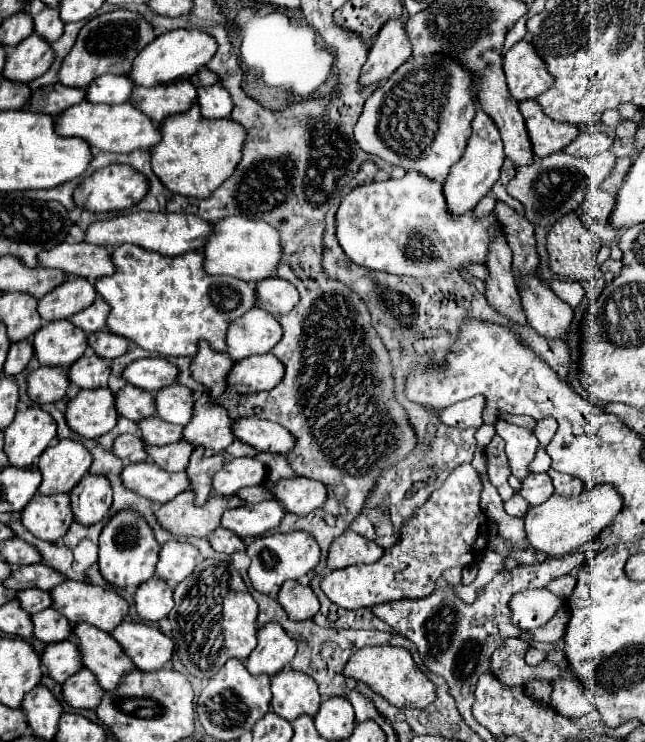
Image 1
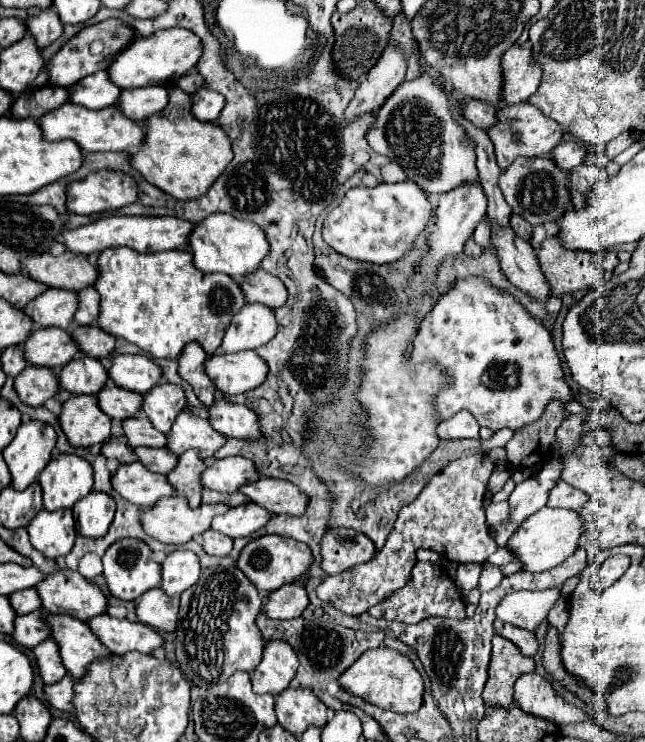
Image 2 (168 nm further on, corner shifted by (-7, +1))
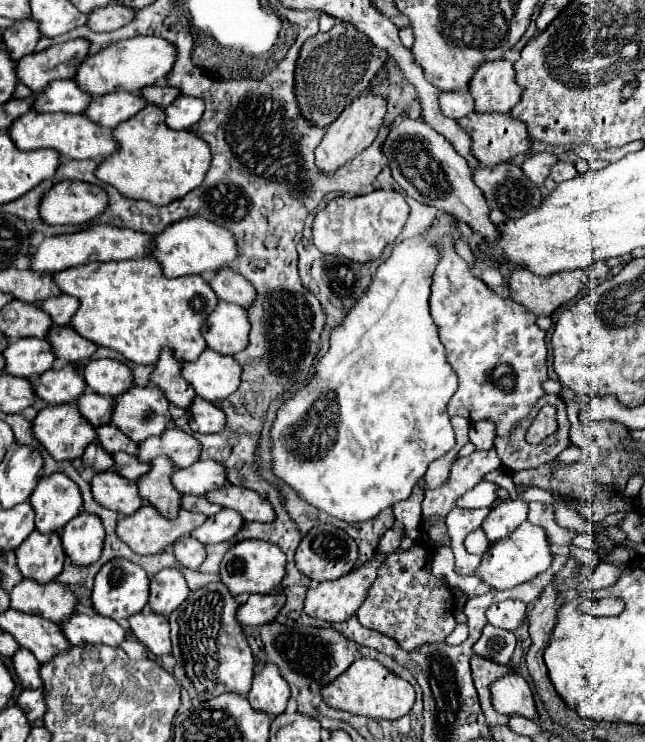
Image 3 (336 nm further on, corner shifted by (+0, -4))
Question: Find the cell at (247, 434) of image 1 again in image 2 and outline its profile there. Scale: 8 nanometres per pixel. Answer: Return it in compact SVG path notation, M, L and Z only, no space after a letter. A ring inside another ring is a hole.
M214 400L208 416L214 430L228 438L242 438L242 440L258 440L260 438L260 422L254 410L248 406L232 404L226 400Z

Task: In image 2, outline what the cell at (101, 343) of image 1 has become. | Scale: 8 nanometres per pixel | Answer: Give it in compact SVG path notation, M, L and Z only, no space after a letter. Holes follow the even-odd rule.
M78 326L72 336L80 350L90 354L92 358L104 358L116 346L116 338L112 338L112 334L104 334L100 326Z

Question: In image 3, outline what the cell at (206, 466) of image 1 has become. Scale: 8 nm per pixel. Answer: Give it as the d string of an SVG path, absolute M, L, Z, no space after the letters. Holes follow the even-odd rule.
M161 455L153 459L151 471L147 471L143 479L137 479L137 487L143 499L151 507L157 507L157 511L165 519L175 519L177 511L181 509L181 495L171 485L171 473L173 473L173 463Z

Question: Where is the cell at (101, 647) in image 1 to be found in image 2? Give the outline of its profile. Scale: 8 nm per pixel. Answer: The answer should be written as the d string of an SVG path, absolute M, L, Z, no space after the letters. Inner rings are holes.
M48 616L52 630L52 640L60 644L62 662L72 678L78 678L88 670L92 658L108 658L112 654L94 634L88 630L88 624L72 616Z

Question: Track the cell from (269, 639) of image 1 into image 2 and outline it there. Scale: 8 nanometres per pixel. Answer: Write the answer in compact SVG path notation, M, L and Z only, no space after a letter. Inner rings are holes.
M268 642L264 648L262 662L252 672L252 686L256 694L280 694L288 688L290 680L296 676L298 658L292 646L286 642Z

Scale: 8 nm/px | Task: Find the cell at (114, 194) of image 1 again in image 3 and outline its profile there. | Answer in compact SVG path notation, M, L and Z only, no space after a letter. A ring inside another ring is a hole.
M61 181L41 197L39 215L47 225L81 225L101 215L107 201L107 193L97 185Z

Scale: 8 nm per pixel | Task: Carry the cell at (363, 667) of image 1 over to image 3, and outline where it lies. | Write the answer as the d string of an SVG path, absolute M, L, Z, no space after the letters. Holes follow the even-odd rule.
M359 657L333 683L321 689L321 697L327 703L327 707L381 721L381 719L399 719L405 713L409 713L415 703L415 689L405 679L385 669L379 661Z

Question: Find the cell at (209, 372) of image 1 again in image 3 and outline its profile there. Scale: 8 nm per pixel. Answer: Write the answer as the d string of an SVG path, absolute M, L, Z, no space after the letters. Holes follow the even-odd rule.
M165 347L165 351L161 351L159 361L155 363L155 369L149 377L149 381L153 385L157 385L165 399L181 409L187 409L191 399L195 397L193 387L189 387L189 383L181 377L181 363L173 357L173 351L169 353L169 349Z

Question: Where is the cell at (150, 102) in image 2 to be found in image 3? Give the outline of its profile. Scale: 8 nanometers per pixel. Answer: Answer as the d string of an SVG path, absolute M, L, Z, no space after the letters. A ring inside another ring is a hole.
M115 91L109 95L93 97L89 107L85 109L85 115L99 127L115 129L119 123L131 119L143 107L145 107L145 99L139 93Z

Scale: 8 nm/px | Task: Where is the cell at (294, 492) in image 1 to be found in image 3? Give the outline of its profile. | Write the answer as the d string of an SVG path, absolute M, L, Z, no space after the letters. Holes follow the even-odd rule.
M227 485L217 491L209 491L209 495L205 495L205 499L209 503L217 503L225 509L233 509L233 511L241 513L243 521L269 523L275 519L273 507L265 499L261 499L255 491L249 491L245 487Z

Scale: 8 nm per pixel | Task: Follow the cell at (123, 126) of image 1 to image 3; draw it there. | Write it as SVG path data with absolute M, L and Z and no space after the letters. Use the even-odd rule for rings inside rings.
M27 111L25 115L21 115L11 123L7 133L21 151L49 147L67 159L97 159L97 157L109 157L113 151L117 151L117 143L113 141L113 137L103 135L103 127L97 127L85 115Z

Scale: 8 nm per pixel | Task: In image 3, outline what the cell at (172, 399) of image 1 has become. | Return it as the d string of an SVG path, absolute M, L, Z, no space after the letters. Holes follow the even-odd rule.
M153 385L131 387L115 397L111 423L135 443L161 435L169 421L169 401Z

